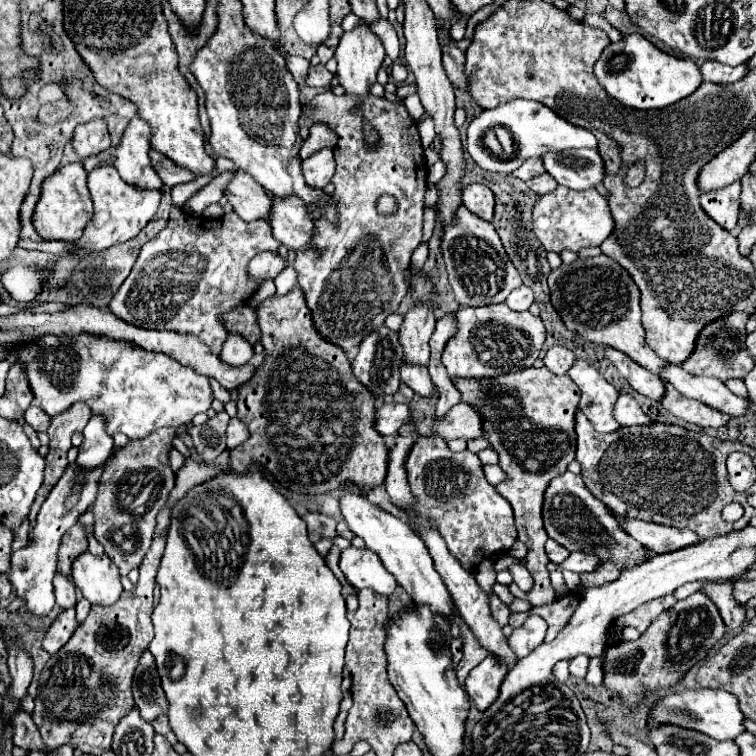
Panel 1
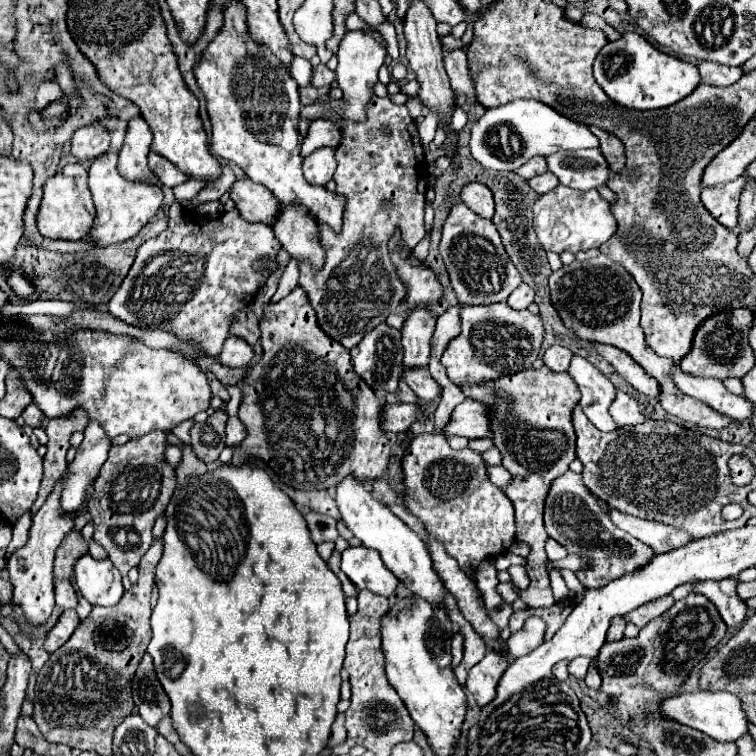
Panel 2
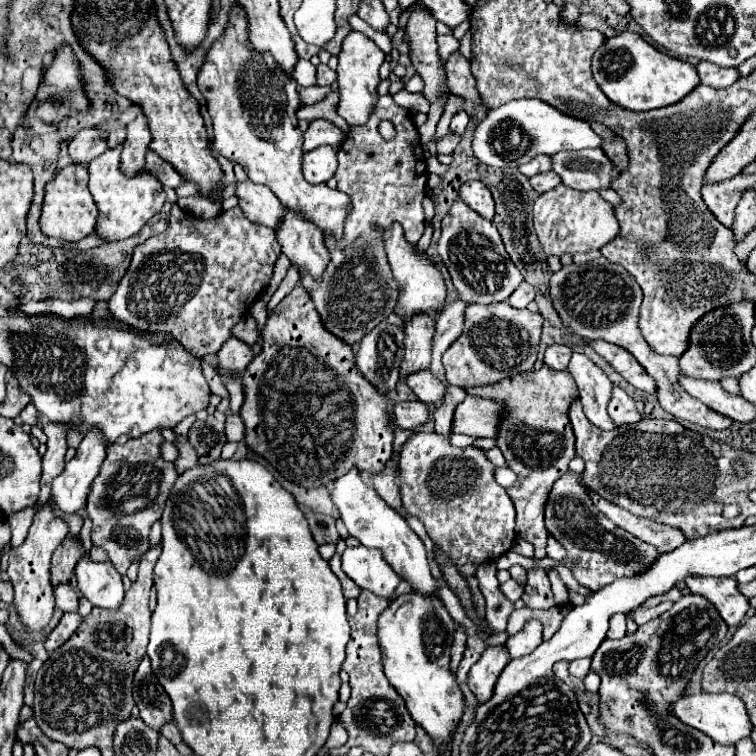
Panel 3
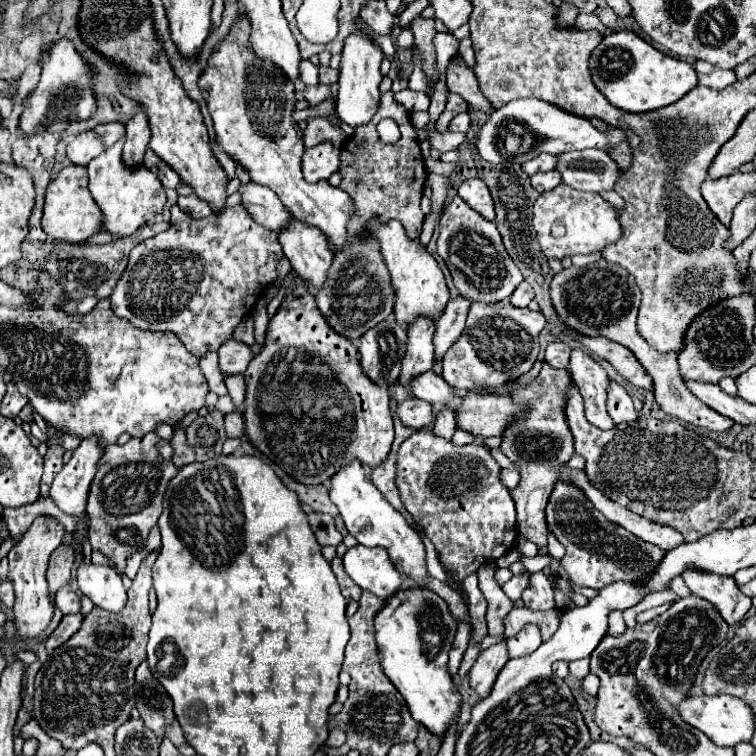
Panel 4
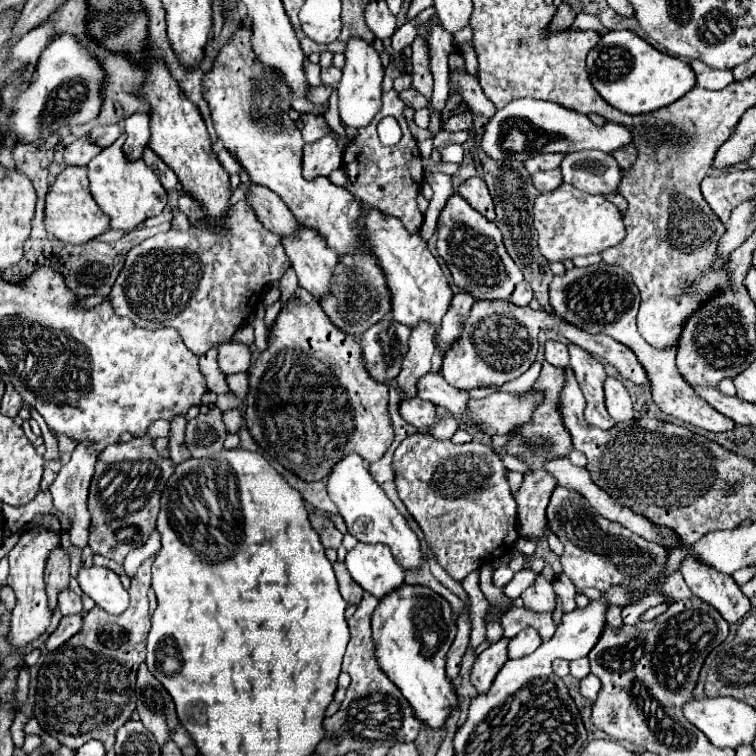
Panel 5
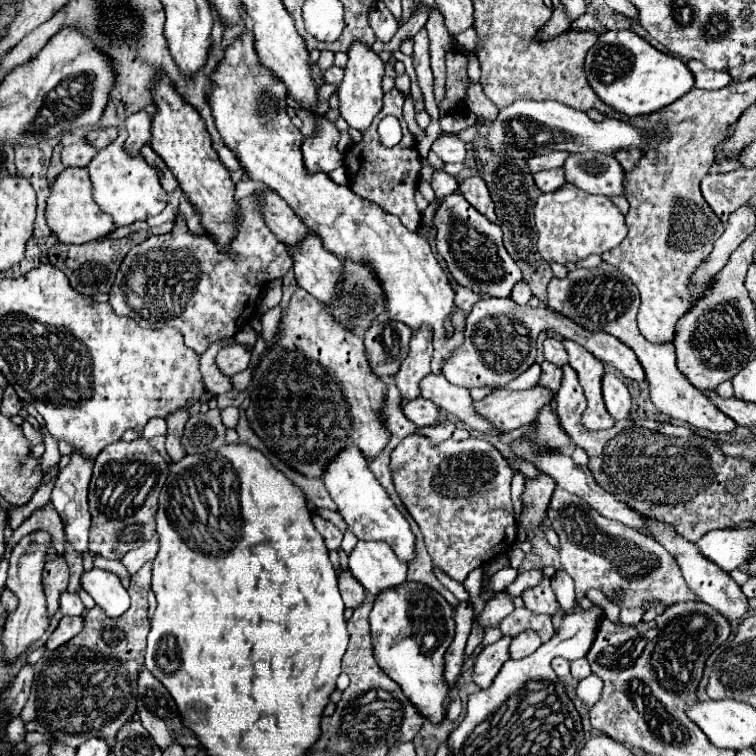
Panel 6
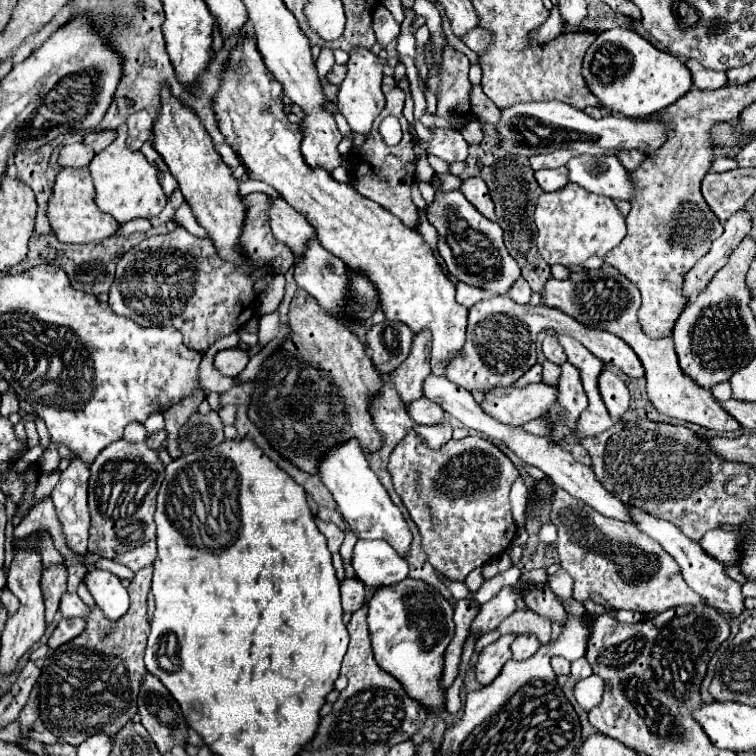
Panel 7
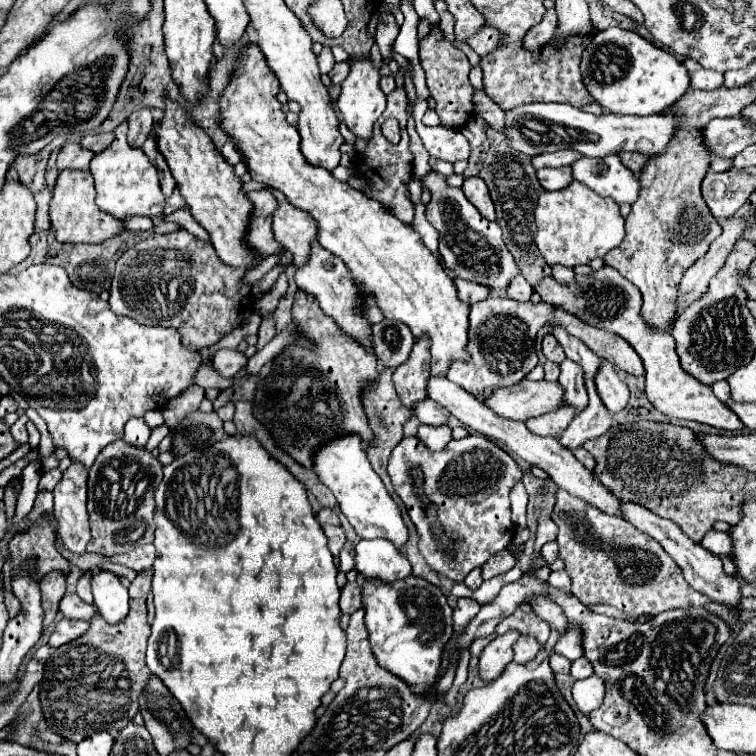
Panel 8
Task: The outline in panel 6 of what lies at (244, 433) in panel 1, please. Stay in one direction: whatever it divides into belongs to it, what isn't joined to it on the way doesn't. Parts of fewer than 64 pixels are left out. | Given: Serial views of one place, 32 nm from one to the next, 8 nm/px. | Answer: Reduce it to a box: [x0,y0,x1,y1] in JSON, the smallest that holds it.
[220,406,238,428]

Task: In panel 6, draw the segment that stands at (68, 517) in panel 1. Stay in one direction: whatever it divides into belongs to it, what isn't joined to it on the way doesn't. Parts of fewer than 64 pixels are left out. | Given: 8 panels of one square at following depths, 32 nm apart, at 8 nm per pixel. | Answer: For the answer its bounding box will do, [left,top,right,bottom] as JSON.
[2,532,52,664]

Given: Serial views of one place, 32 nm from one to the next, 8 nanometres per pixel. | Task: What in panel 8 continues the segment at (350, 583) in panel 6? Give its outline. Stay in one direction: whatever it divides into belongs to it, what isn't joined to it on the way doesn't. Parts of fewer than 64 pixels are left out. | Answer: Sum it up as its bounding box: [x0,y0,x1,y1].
[340,584,360,614]

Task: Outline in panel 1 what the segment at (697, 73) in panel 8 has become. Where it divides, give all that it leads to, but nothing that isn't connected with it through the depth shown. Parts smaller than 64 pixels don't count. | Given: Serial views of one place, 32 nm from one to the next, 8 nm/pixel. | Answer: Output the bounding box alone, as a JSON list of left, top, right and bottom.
[700,60,748,84]

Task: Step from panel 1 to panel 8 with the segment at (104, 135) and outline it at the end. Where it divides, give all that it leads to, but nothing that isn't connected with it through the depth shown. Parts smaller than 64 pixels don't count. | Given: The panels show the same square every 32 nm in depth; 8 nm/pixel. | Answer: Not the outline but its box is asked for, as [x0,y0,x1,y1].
[56,144,92,172]

